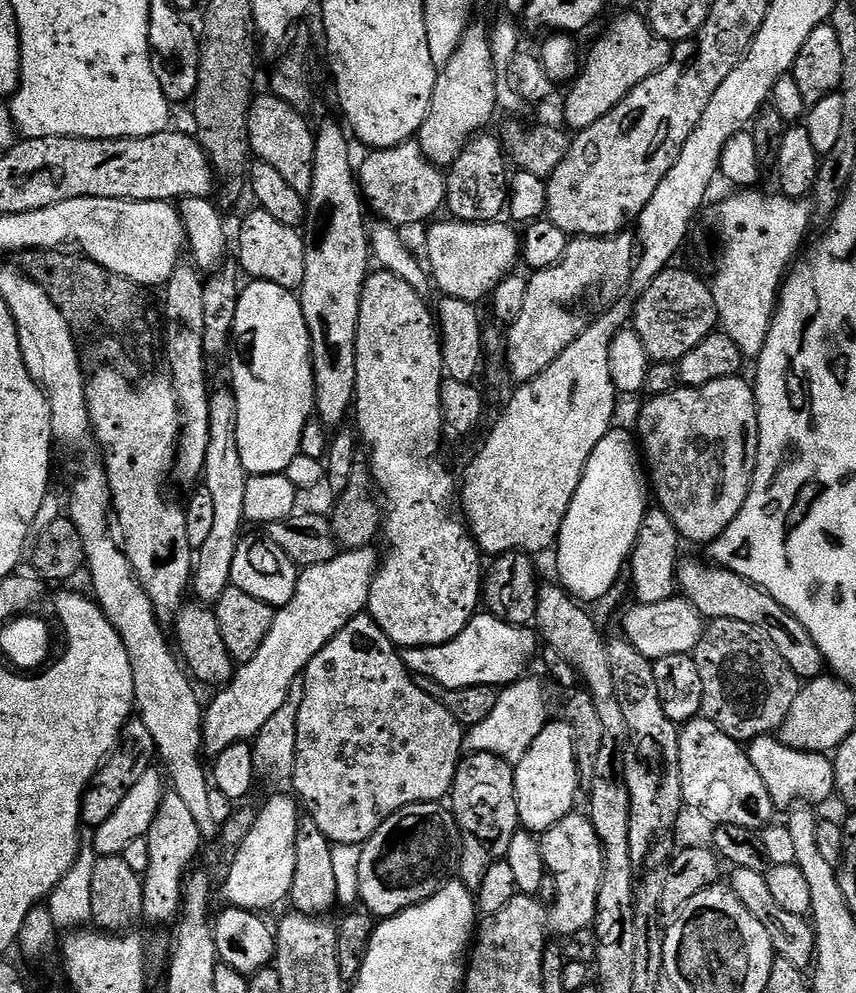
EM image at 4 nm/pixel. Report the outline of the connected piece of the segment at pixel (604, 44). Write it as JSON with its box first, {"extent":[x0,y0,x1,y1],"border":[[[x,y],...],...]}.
{"extent":[563,12,673,133],"border":[[[624,12],[614,17],[589,50],[582,71],[571,81],[568,97],[563,97],[565,125],[573,133],[578,133],[594,126],[598,118],[606,118],[606,114],[610,114],[610,110],[621,104],[639,84],[671,62],[672,50],[673,45],[658,38],[641,13],[639,16],[636,12]]]}

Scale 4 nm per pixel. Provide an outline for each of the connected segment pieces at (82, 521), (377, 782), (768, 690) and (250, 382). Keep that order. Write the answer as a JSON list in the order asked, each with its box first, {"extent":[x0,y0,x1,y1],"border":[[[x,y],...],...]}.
[{"extent":[66,452,218,841],"border":[[[88,452],[81,458],[80,465],[76,468],[72,493],[68,500],[66,496],[67,519],[72,520],[74,526],[78,526],[78,534],[82,534],[86,572],[92,575],[91,595],[114,626],[114,630],[118,630],[130,654],[130,670],[134,670],[136,695],[134,708],[139,719],[144,720],[146,727],[150,729],[150,738],[154,738],[159,759],[164,759],[164,764],[168,767],[167,775],[170,777],[171,787],[178,794],[178,798],[186,802],[194,822],[198,822],[201,837],[205,841],[212,840],[215,836],[217,839],[218,825],[210,810],[210,780],[206,775],[206,764],[204,768],[200,761],[204,743],[202,700],[200,704],[195,690],[192,689],[193,681],[189,673],[178,659],[169,637],[168,640],[164,637],[165,629],[156,617],[154,606],[144,593],[143,586],[124,556],[123,547],[110,527],[112,495],[108,489],[108,479],[104,476],[101,457],[93,452]]]},{"extent":[290,614,466,846],"border":[[[361,614],[354,617],[346,626],[342,626],[342,630],[338,630],[338,634],[334,634],[334,638],[330,638],[330,642],[326,642],[326,646],[322,646],[322,650],[318,650],[316,657],[308,663],[303,678],[305,693],[301,709],[298,710],[297,756],[290,784],[296,787],[295,795],[303,811],[310,818],[314,818],[318,830],[326,834],[326,838],[333,846],[337,844],[362,846],[376,833],[378,826],[382,826],[382,822],[386,822],[386,818],[390,818],[398,810],[411,804],[434,804],[443,801],[451,793],[452,783],[466,748],[466,729],[435,695],[431,696],[426,689],[419,688],[420,684],[403,664],[397,645],[393,644],[389,636],[372,621],[371,616]]]},{"extent":[694,621,802,742],"border":[[[711,621],[698,642],[694,659],[698,674],[702,674],[703,719],[741,742],[779,730],[802,687],[802,681],[786,666],[786,658],[778,654],[771,638],[761,628],[750,626],[750,622]]]},{"extent":[230,280,316,476],"border":[[[252,280],[243,285],[240,297],[238,298],[238,314],[234,318],[232,327],[232,339],[230,344],[230,357],[232,356],[232,384],[230,390],[236,395],[238,406],[238,452],[242,454],[242,466],[249,476],[278,476],[284,473],[286,466],[294,462],[294,458],[300,455],[300,443],[302,442],[302,426],[314,414],[316,403],[316,383],[312,373],[312,343],[306,326],[306,318],[302,314],[299,295],[291,288],[274,286],[274,282],[265,280]]]}]

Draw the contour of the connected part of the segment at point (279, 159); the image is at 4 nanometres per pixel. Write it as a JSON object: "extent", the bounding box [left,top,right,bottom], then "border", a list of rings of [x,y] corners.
{"extent":[248,94,316,198],"border":[[[275,94],[257,95],[248,111],[248,146],[251,155],[266,166],[274,166],[278,174],[298,194],[307,198],[314,186],[314,146],[316,137],[313,125],[308,125],[305,113]]]}

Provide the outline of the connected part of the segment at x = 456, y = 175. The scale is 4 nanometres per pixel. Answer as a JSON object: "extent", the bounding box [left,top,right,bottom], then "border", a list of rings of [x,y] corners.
{"extent":[444,135,510,224],"border":[[[488,135],[473,136],[464,152],[458,154],[458,158],[446,172],[444,202],[447,215],[451,219],[462,220],[465,224],[499,221],[508,207],[510,164],[506,159],[501,137]]]}

